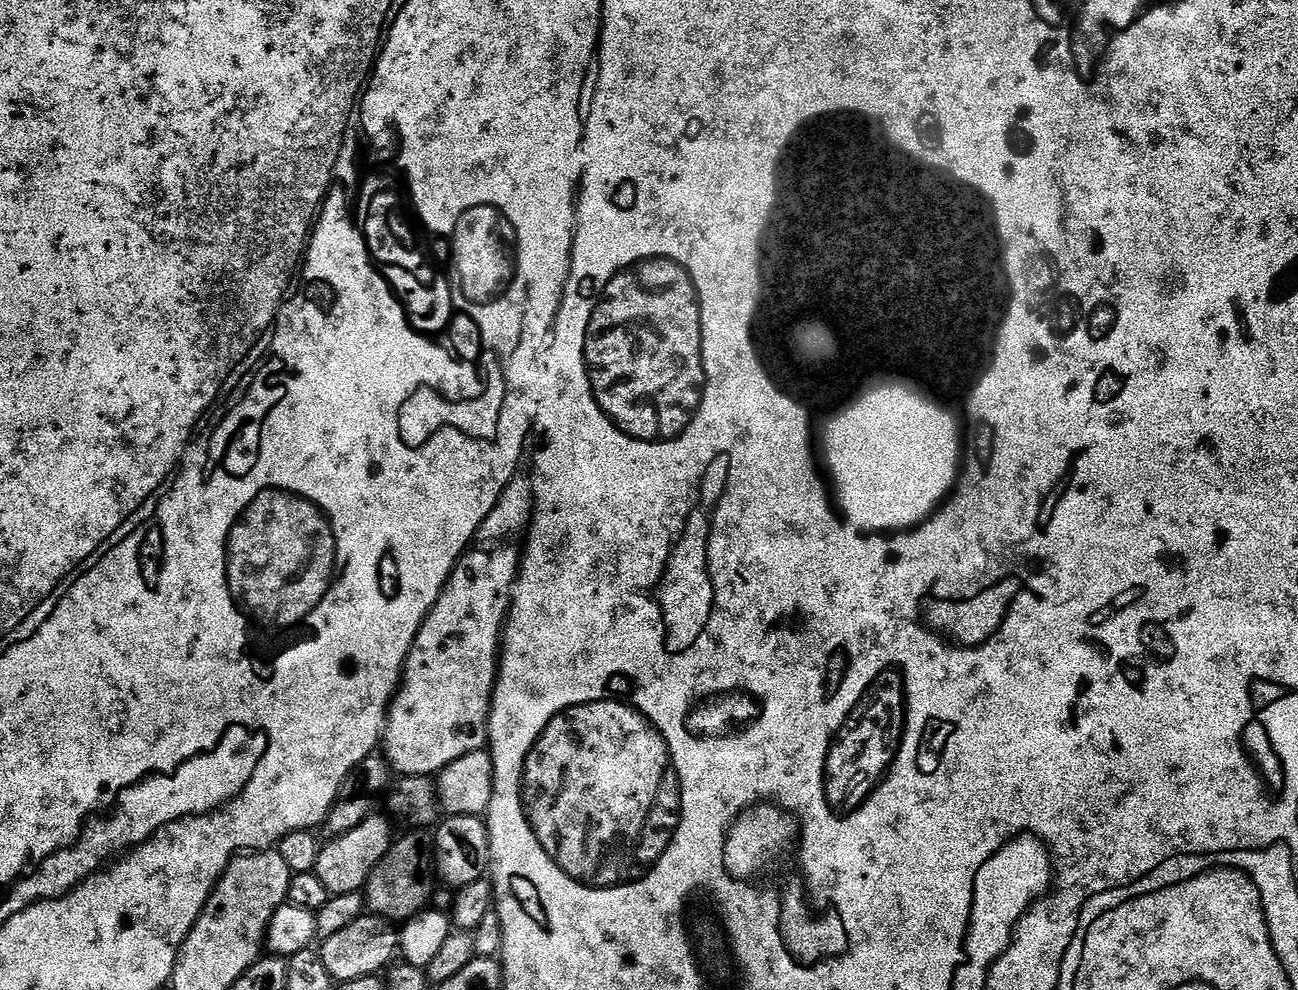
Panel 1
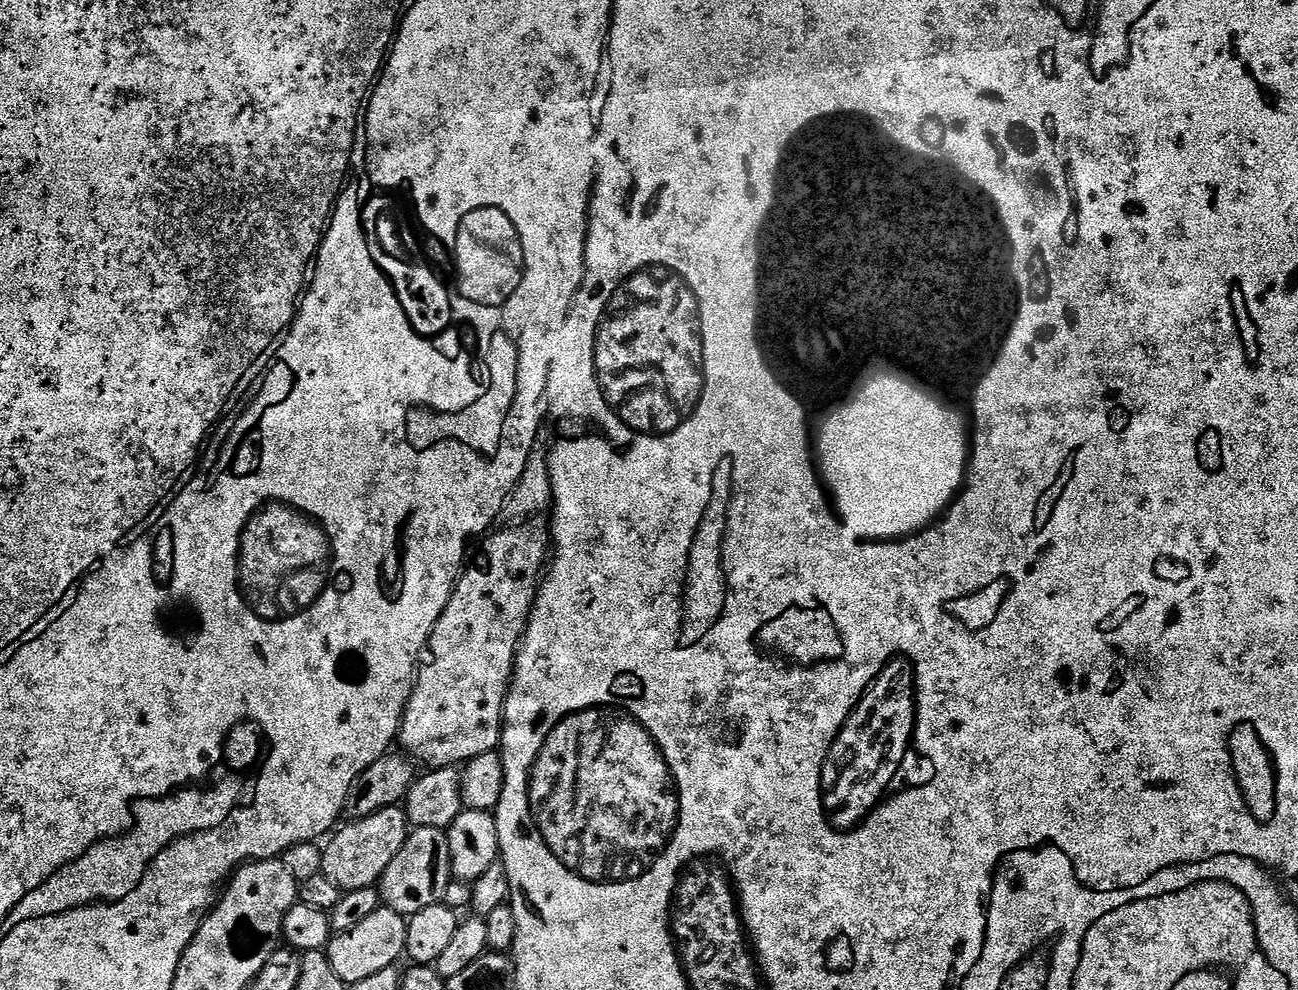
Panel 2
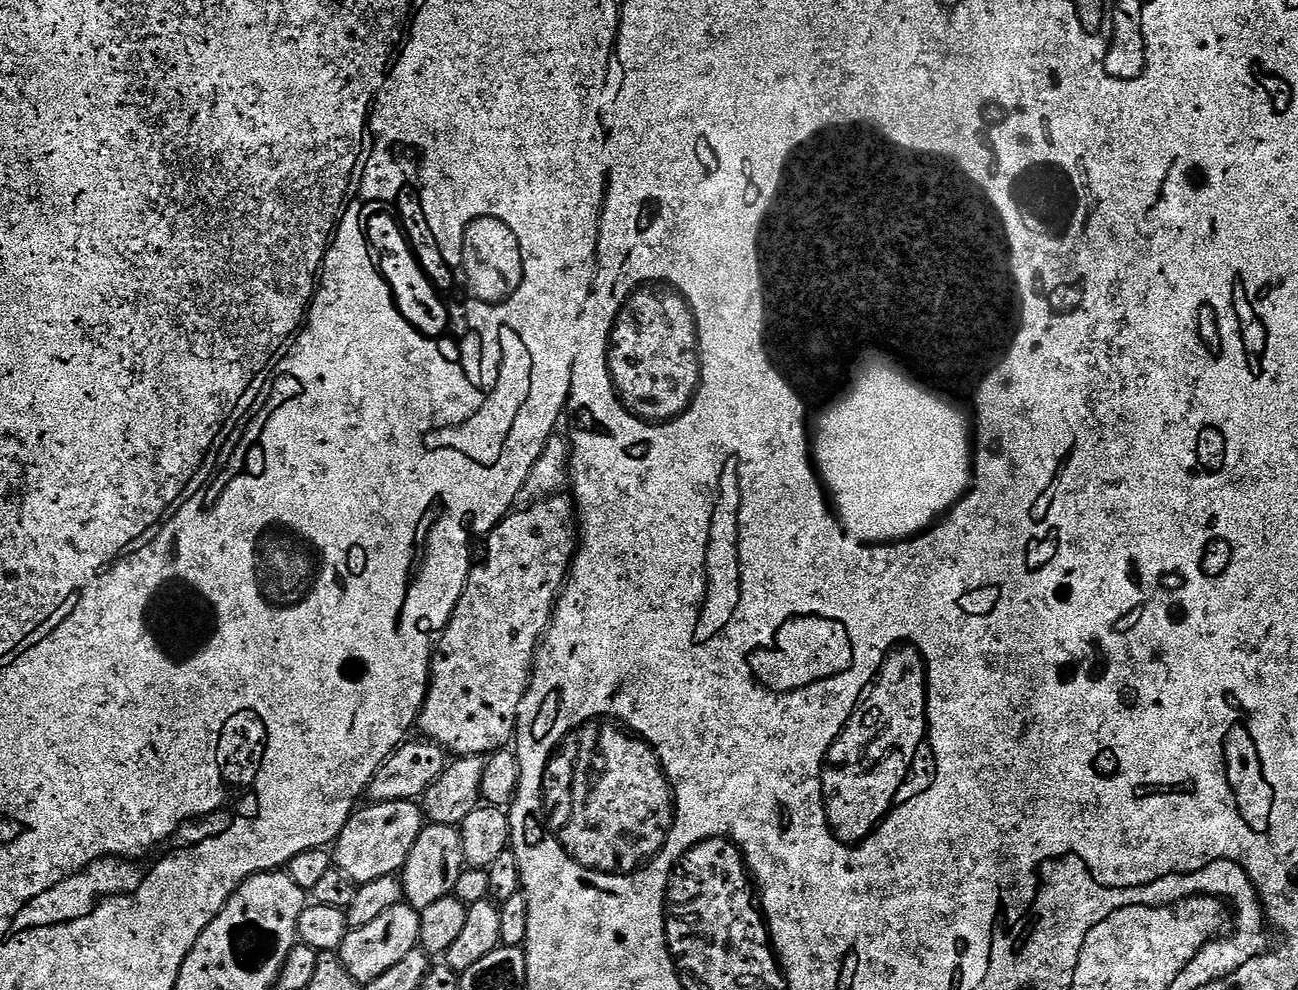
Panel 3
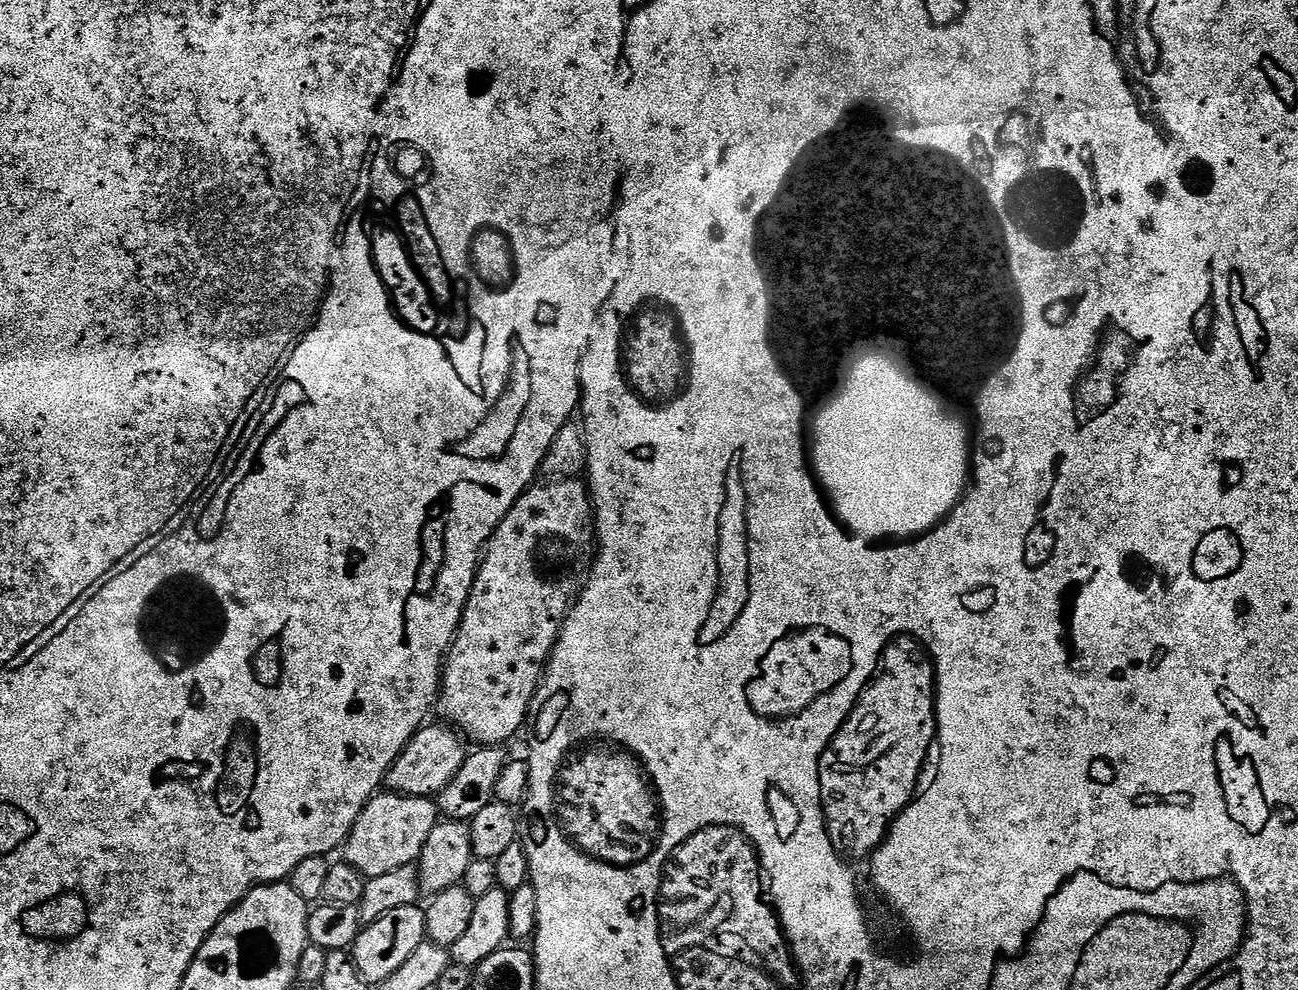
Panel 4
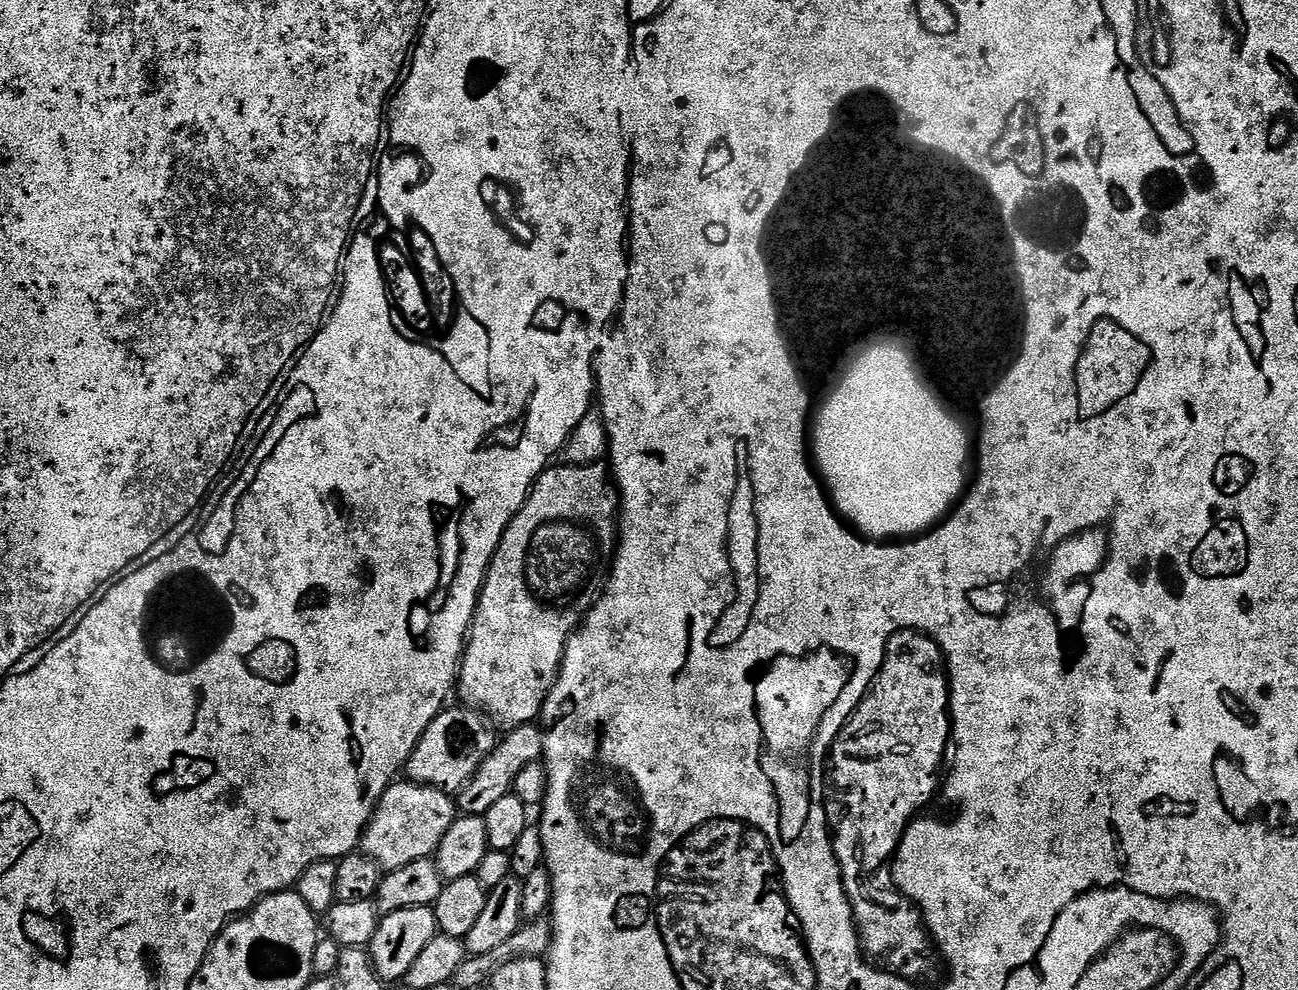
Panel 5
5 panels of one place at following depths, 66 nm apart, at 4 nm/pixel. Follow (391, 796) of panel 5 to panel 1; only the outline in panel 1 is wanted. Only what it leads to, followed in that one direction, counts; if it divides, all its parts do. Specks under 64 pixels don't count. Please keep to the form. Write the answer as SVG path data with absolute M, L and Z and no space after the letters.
M379 814L367 816L361 824L354 826L354 830L341 836L331 837L327 841L329 844L325 843L321 847L314 871L316 877L321 880L322 886L326 886L326 890L331 895L341 896L361 891L368 883L370 874L378 866L378 862L386 858L386 854L393 846L394 835L392 836L393 825L389 817L384 816Z

